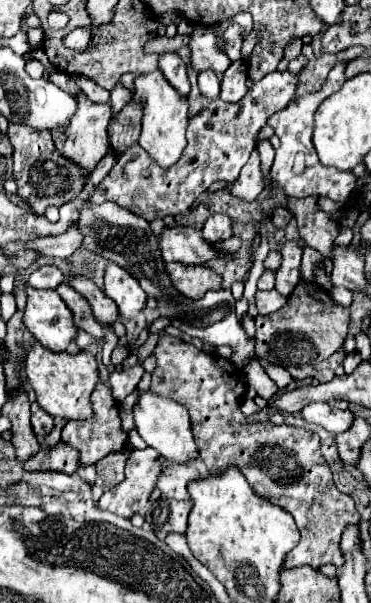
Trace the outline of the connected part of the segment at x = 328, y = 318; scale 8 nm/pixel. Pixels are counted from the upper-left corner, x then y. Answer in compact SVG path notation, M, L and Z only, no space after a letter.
M300 278L294 292L288 296L288 302L278 312L256 316L254 352L258 352L260 360L286 368L294 380L304 380L314 374L316 364L320 364L342 347L349 321L349 309L338 306L330 294L318 284Z

